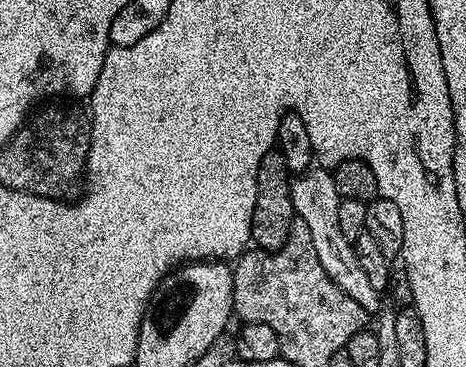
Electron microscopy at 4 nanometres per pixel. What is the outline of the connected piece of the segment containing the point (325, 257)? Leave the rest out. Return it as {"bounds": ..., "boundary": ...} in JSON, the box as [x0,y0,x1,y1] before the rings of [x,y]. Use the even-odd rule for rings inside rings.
{"bounds":[291,167,383,315],"boundary":[[[310,167],[306,173],[298,173],[291,181],[291,203],[294,214],[307,223],[311,243],[315,247],[315,255],[319,255],[319,263],[323,263],[323,271],[331,275],[331,279],[344,293],[351,295],[359,307],[363,307],[366,314],[376,315],[383,308],[383,294],[375,291],[375,287],[363,272],[359,264],[359,255],[355,255],[353,242],[343,236],[339,228],[339,203],[342,197],[335,191],[335,179],[332,172],[324,167]]]}

